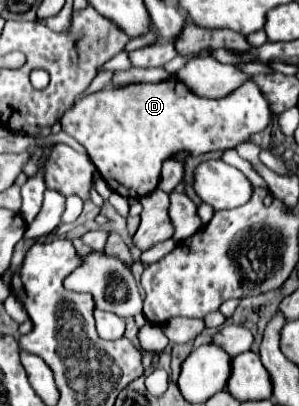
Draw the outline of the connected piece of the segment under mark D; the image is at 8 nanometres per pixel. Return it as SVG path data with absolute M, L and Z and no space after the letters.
M167 80L157 84L131 84L119 90L101 90L79 98L61 118L63 130L73 136L85 150L89 160L95 164L109 188L127 198L141 198L157 188L161 164L171 154L187 150L191 156L199 156L213 150L235 148L239 142L247 140L251 134L265 130L269 124L269 104L255 82L247 82L233 90L229 96L219 100L199 98L187 90L179 80Z

